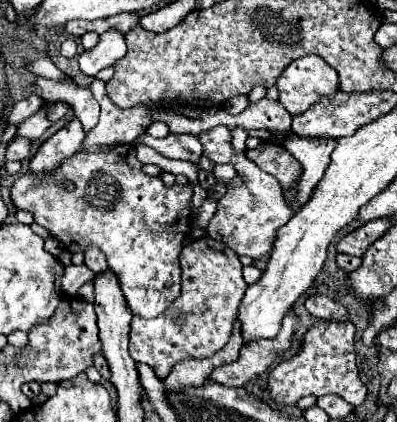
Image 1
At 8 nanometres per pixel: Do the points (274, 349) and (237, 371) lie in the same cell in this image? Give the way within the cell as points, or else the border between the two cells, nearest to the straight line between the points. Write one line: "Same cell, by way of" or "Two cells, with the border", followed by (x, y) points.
Same cell, by way of (258, 366)

